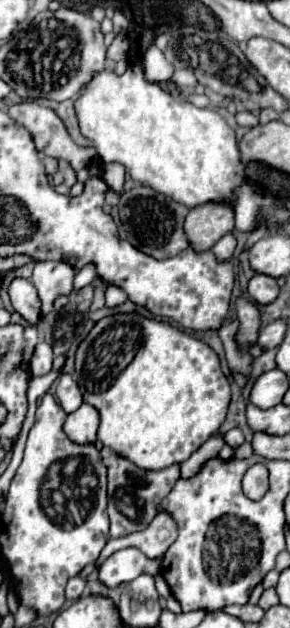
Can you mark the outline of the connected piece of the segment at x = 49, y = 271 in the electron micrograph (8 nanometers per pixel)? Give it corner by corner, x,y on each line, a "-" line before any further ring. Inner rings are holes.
40,260
32,272
32,284
38,288
38,296
42,300
42,316
52,310
52,302
62,296
70,294
74,288
76,266
68,262
54,262
54,260

